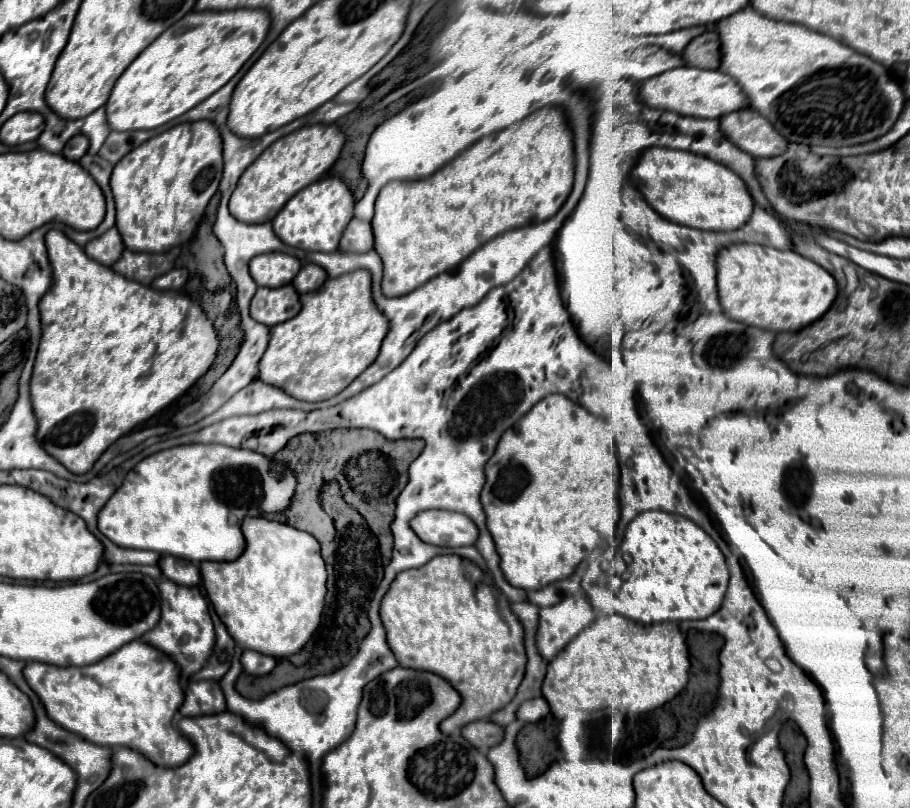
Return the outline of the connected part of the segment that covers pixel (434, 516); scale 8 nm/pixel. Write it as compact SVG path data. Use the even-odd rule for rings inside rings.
M424 510L410 520L414 534L434 546L472 546L478 538L478 528L472 520L458 512L448 510Z

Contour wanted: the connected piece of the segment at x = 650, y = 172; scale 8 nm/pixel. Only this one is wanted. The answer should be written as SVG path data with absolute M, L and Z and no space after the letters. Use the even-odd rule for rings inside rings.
M648 148L634 164L630 180L660 216L688 228L714 232L736 230L748 222L754 210L748 186L736 172L694 152Z

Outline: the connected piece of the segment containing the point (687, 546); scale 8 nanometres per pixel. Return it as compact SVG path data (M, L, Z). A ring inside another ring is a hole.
M642 512L626 526L618 548L614 552L608 550L598 562L588 566L580 586L598 616L620 614L638 624L702 620L722 604L728 586L728 566L716 542L688 518L668 512ZM602 560L608 560L612 566L618 562L626 566L620 574L622 584L618 592L608 582L600 582L602 576L612 576L602 570Z

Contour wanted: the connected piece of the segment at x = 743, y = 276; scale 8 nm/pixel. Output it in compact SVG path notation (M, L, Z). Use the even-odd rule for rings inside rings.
M732 244L716 254L718 298L728 318L772 330L800 330L818 320L836 298L836 280L820 264L790 252L760 244Z

